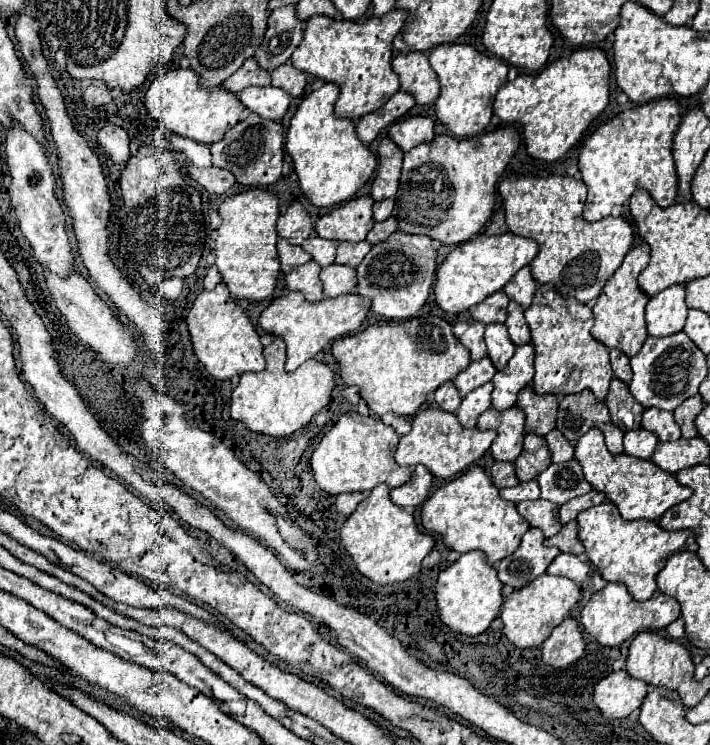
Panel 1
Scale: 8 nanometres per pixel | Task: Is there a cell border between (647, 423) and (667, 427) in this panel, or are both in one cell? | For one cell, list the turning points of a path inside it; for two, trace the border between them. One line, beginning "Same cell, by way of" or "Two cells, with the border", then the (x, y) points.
Same cell, by way of (667, 420)

